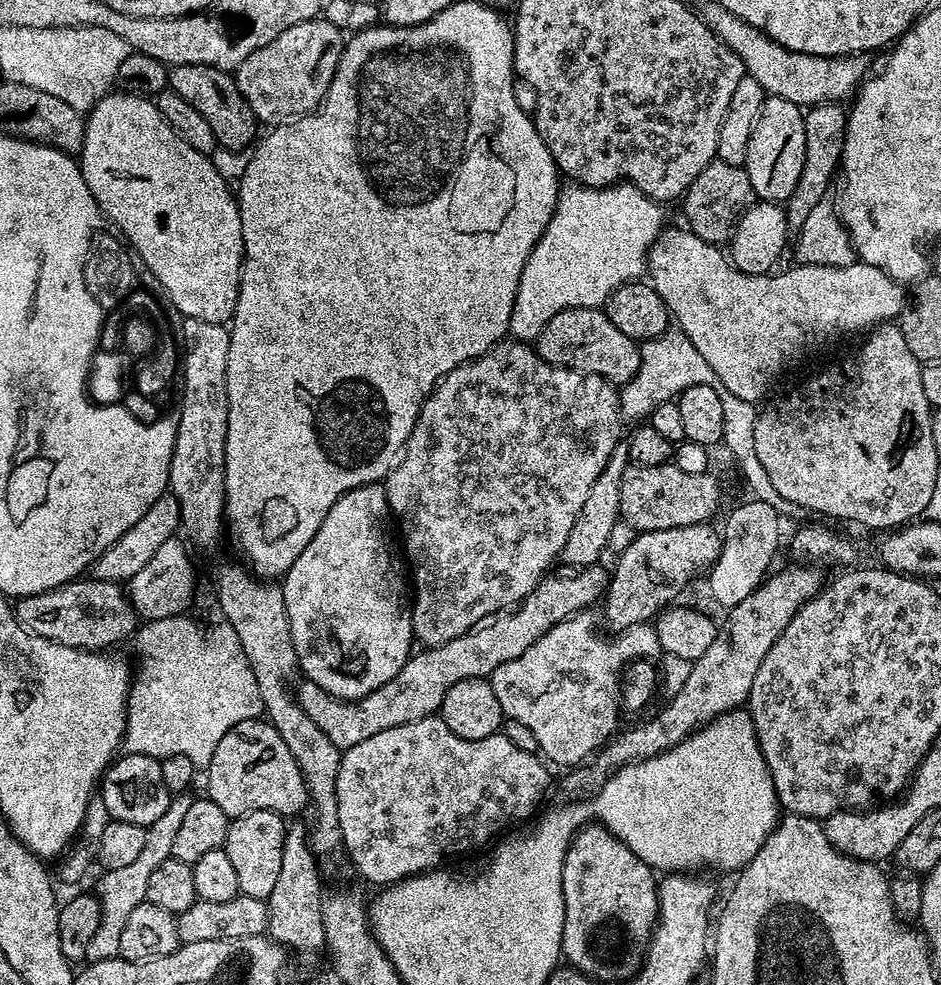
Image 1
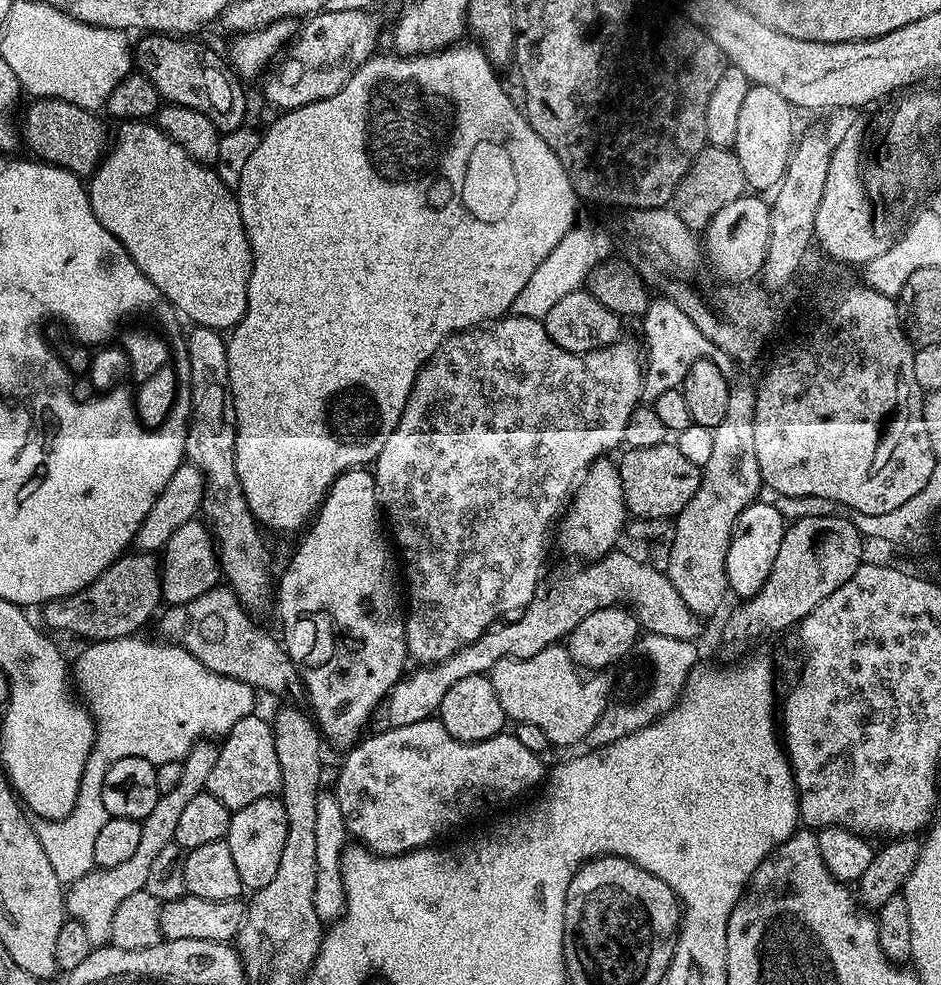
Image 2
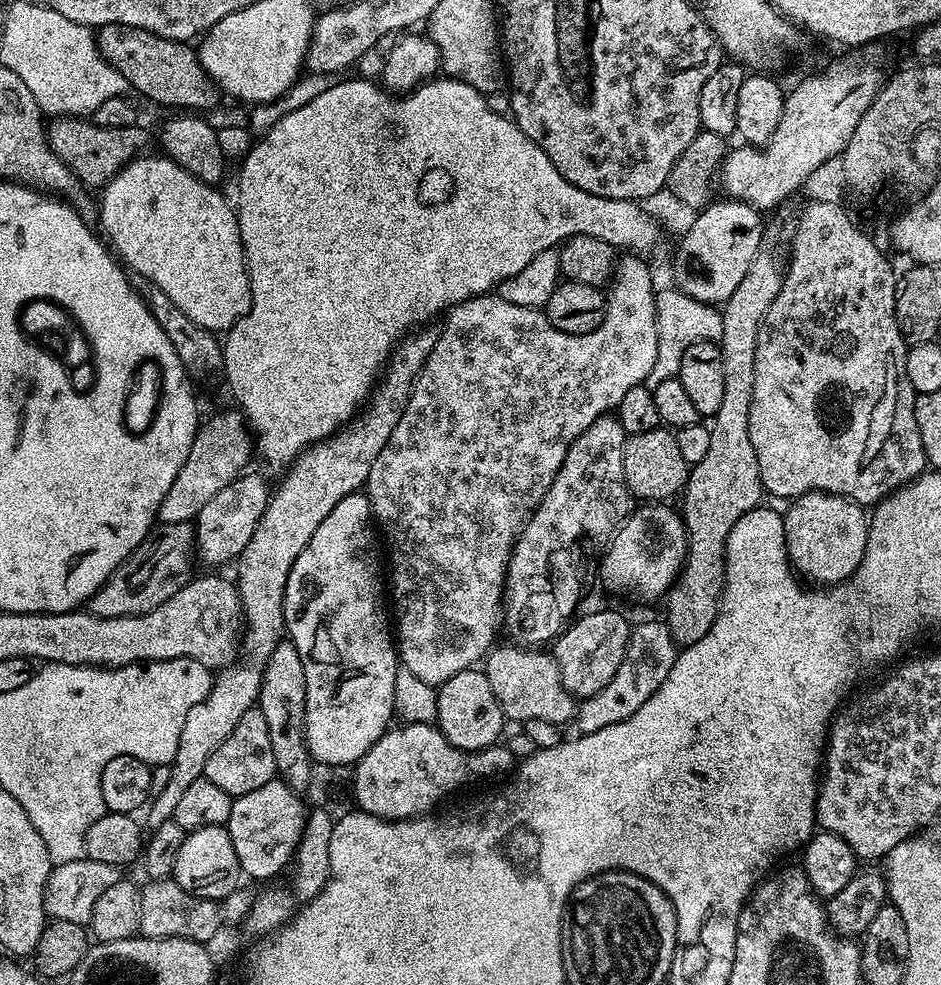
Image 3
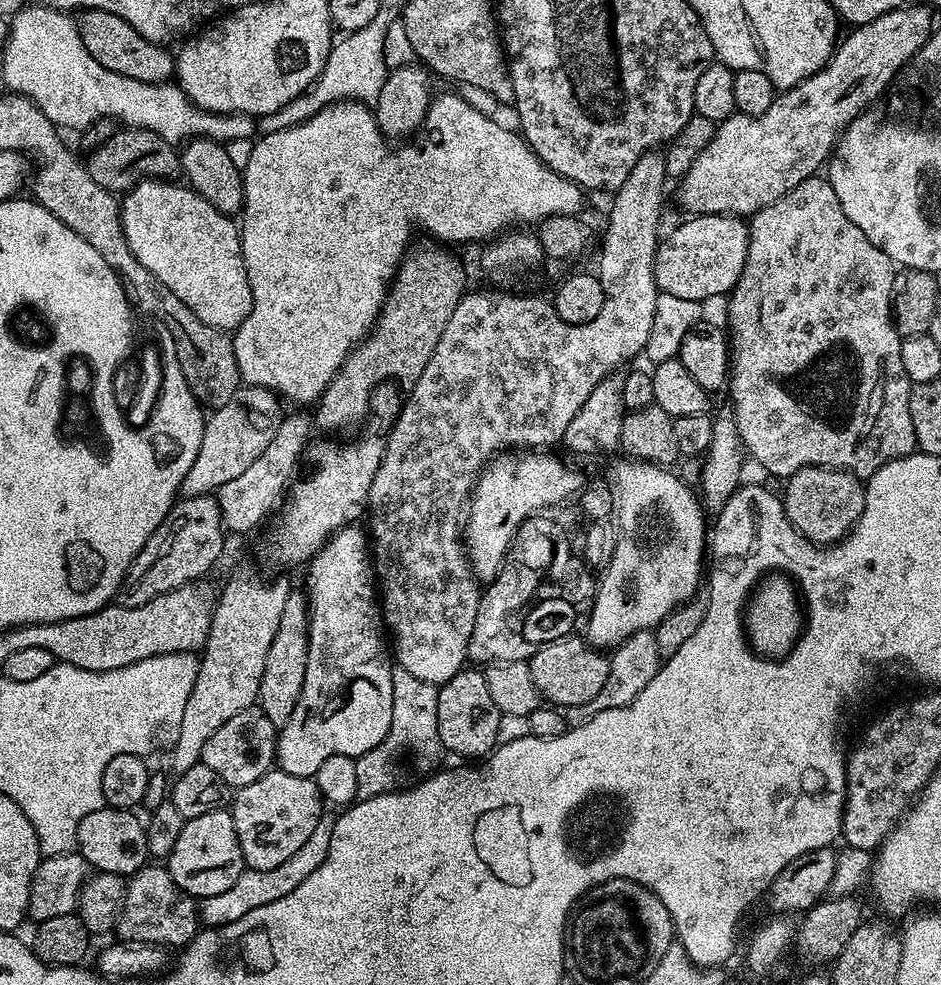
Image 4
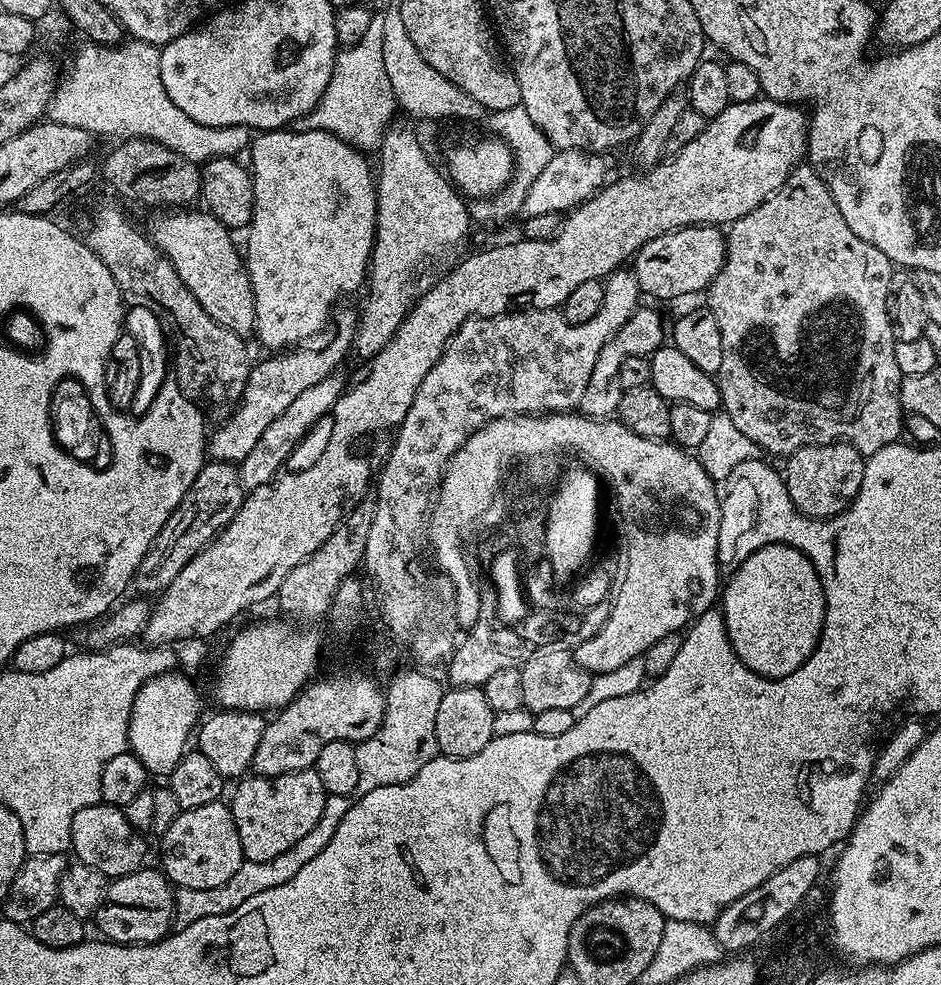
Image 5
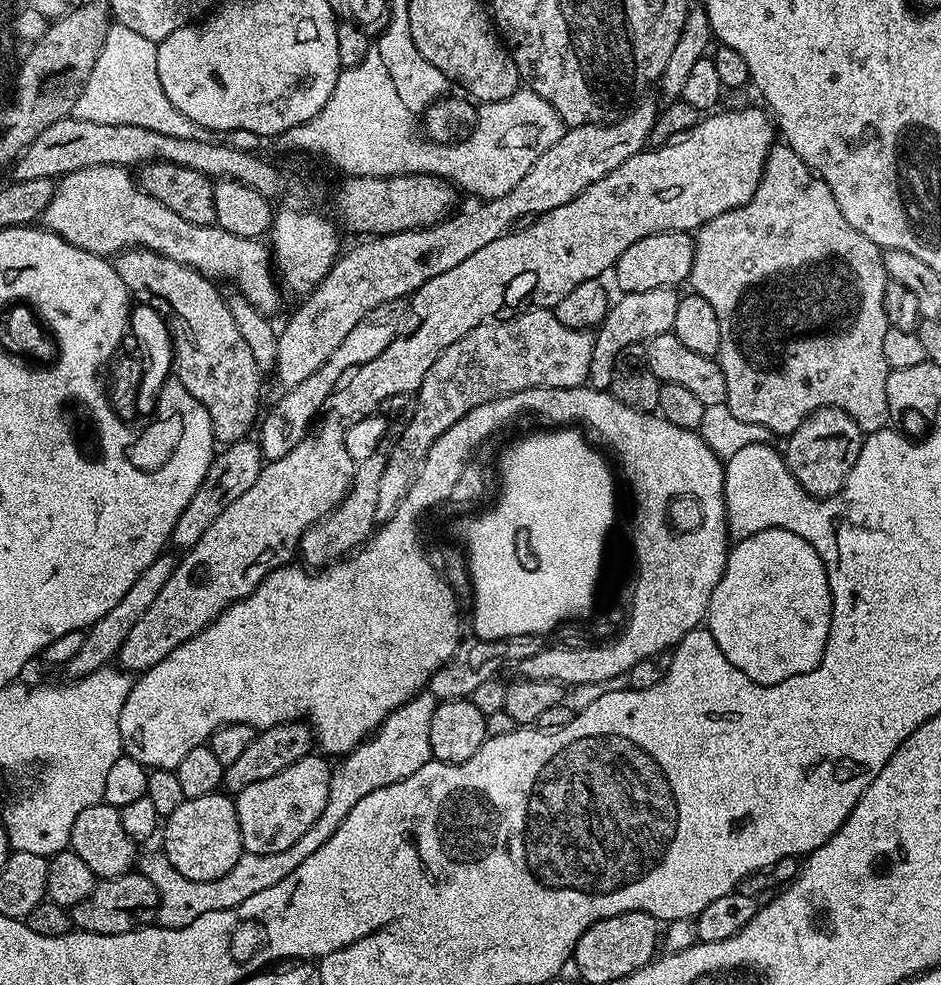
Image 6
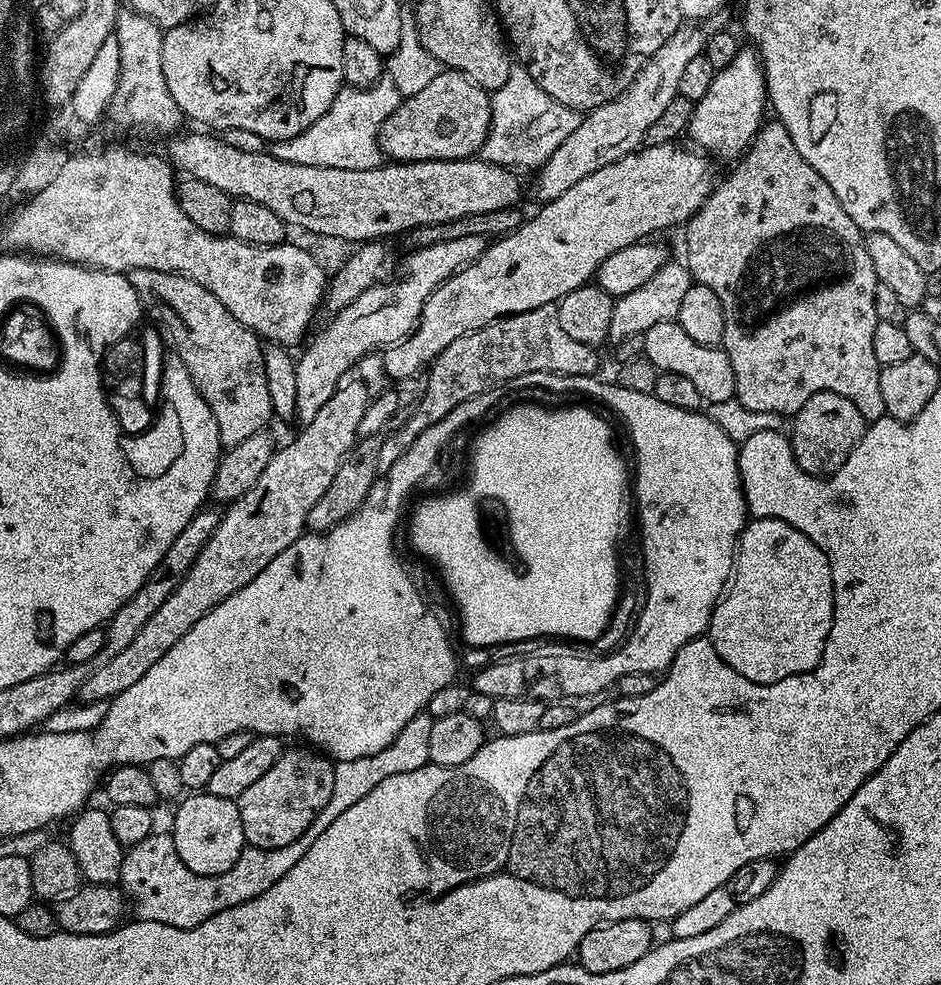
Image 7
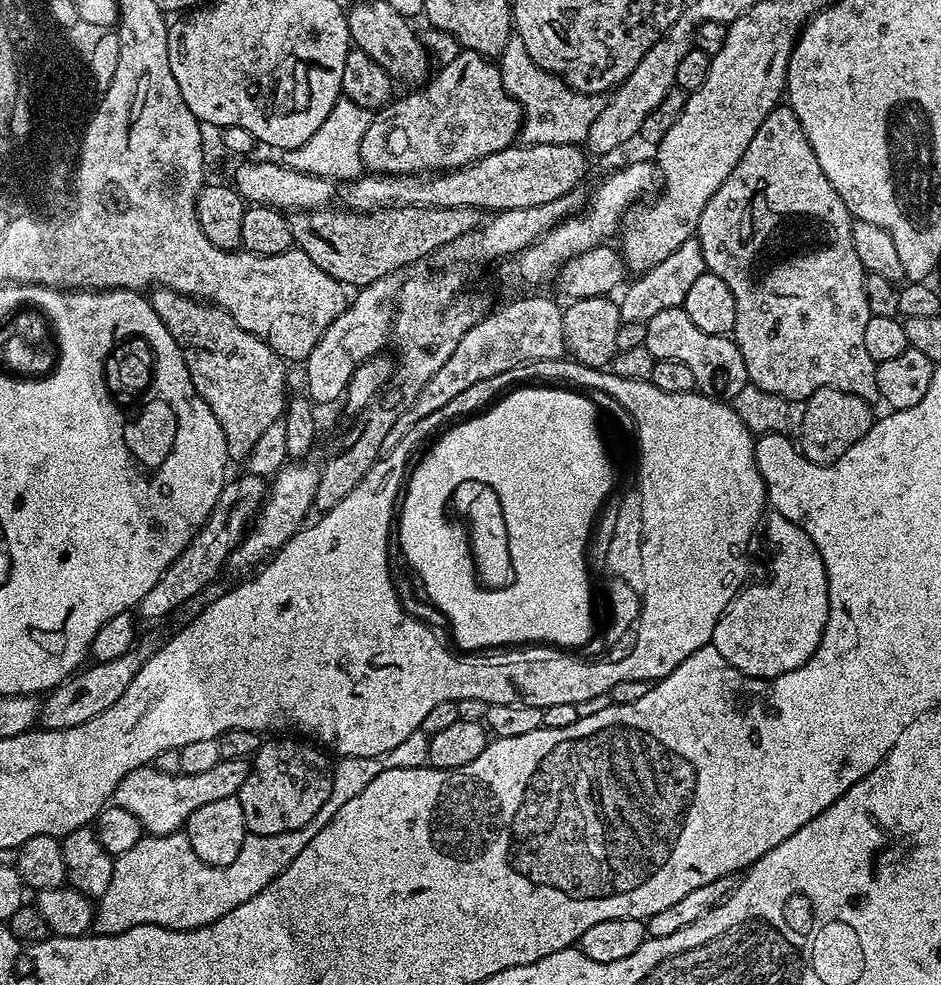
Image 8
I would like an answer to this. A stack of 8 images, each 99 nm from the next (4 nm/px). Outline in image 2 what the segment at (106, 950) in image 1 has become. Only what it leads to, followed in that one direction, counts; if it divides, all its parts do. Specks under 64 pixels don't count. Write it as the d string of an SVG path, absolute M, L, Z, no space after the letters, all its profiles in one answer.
M197 742L192 745L187 756L182 761L182 778L174 790L161 795L158 806L150 810L150 814L142 822L142 842L138 842L138 850L134 858L121 862L113 868L93 868L90 874L82 874L73 884L67 885L64 894L64 907L67 915L73 920L82 922L86 926L86 938L94 946L104 946L110 941L110 922L114 922L114 910L130 898L130 894L143 892L146 878L150 875L150 866L159 852L167 844L176 839L178 821L184 813L185 807L190 803L194 794L205 791L208 787L210 770L214 770L214 762L218 762L218 747L212 742Z

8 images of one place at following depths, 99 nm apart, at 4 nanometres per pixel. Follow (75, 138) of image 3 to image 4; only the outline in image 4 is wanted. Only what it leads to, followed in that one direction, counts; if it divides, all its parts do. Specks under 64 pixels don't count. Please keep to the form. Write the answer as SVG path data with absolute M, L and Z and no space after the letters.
M127 126L117 131L102 146L93 149L87 157L86 167L91 180L113 194L123 194L146 177L173 179L181 171L179 151L161 135L145 128Z

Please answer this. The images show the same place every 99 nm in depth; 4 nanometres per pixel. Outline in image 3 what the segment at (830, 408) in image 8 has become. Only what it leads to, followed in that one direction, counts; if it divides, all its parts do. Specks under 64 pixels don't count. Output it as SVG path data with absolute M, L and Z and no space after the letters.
M807 492L791 501L783 518L788 563L805 581L831 586L851 579L864 557L870 523L869 513L861 505L848 496Z

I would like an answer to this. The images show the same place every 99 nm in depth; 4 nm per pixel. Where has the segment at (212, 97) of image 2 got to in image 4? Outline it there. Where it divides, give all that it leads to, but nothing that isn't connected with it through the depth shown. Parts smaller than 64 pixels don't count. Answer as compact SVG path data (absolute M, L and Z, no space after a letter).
M86 8L75 17L75 21L82 38L82 46L86 46L92 57L102 66L106 66L106 70L114 70L114 74L122 74L126 78L134 78L147 84L162 84L173 79L173 53L168 53L167 47L142 38L142 34L138 34L138 30L130 26L130 22L118 18L118 14Z

